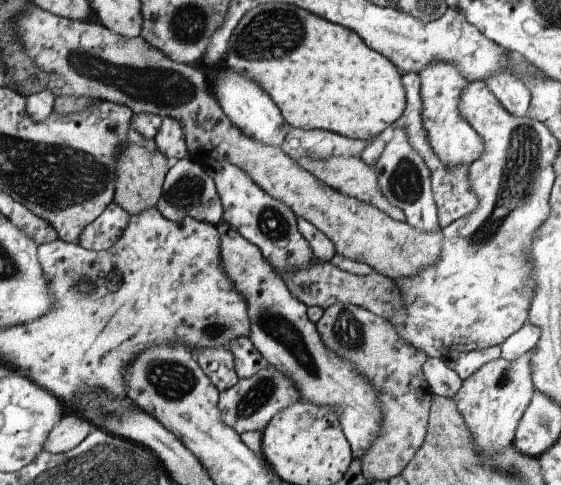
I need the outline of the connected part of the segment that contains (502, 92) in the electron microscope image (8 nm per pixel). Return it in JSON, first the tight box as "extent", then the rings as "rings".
{"extent":[485,71,531,117],"rings":[[[509,71],[497,72],[485,83],[508,112],[517,117],[528,115],[531,94],[517,75]]]}

